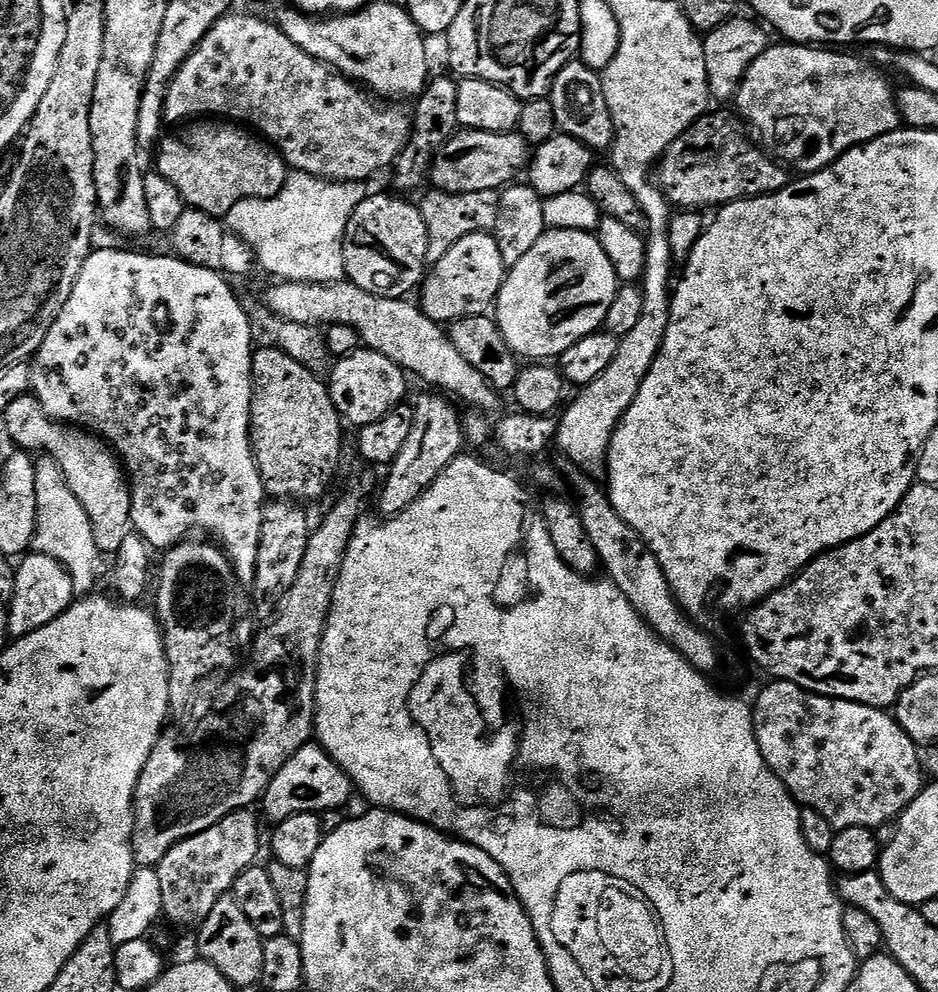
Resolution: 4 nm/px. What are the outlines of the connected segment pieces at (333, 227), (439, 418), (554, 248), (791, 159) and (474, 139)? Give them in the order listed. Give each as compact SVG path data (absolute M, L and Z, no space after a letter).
M293 171L288 177L288 184L277 196L269 200L243 200L230 210L226 217L228 228L236 232L254 253L254 260L276 276L277 281L293 280L307 284L334 284L345 279L344 274L344 235L348 220L354 210L364 201L366 192L360 186L349 186L338 180L323 180L320 176L311 176L305 172Z
M428 394L414 404L413 429L402 448L402 454L387 469L388 481L380 492L380 508L385 517L399 516L450 466L450 462L461 455L465 447L464 425L457 405L447 395Z
M549 228L522 262L507 269L504 285L496 295L494 319L517 357L528 362L548 362L570 350L586 334L603 329L606 310L610 310L621 284L595 234Z
M779 43L769 46L757 58L754 66L750 66L740 84L734 104L735 107L740 107L739 115L750 125L751 131L759 137L763 147L773 153L780 152L776 154L785 165L793 169L796 167L800 174L821 172L843 152L849 152L859 144L869 144L871 140L901 127L897 93L894 88L892 92L884 77L887 75L877 65L871 62L863 64L856 56L843 56L840 53L843 51L829 50L824 46Z
M457 131L436 154L430 173L433 189L450 194L473 194L474 191L500 190L511 185L516 176L530 164L530 144L519 131L514 132L469 132Z

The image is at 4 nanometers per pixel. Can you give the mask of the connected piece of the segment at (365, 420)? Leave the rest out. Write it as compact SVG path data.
M361 347L359 352L341 356L335 363L332 373L326 376L328 393L334 406L340 411L341 420L349 425L356 424L355 427L361 430L368 424L377 423L405 403L404 395L408 392L409 377L404 369L390 362L386 354L378 354L370 348Z

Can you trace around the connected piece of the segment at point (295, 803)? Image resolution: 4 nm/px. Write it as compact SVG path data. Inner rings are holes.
M309 742L302 746L302 750L298 750L298 754L290 757L286 766L282 766L282 770L278 770L278 774L264 791L262 805L264 804L264 812L272 822L279 822L294 814L323 814L326 810L343 809L344 803L351 796L354 796L352 779L340 769L338 762L334 762L334 758L330 758L328 751L321 748L319 743Z

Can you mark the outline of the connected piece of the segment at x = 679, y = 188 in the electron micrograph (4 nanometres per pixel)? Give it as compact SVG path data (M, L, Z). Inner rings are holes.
M709 111L693 122L674 143L664 151L658 164L659 187L663 188L668 203L680 210L719 209L736 200L752 200L756 196L769 196L782 190L790 182L789 169L779 159L773 158L753 137L739 115Z

